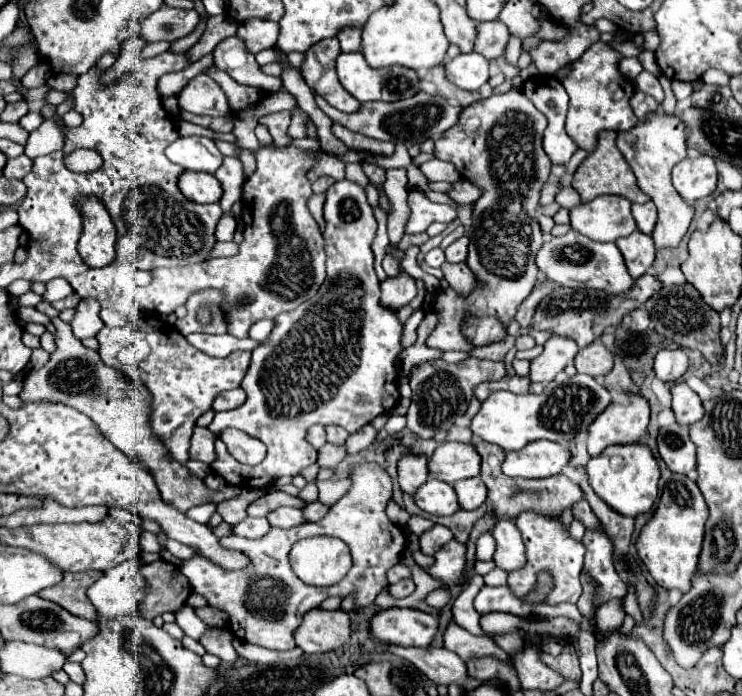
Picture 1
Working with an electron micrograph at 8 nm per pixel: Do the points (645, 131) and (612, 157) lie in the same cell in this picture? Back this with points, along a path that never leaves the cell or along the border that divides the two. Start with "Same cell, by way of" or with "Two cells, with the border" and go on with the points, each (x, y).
Two cells, with the border (618, 133), (617, 147), (624, 155), (630, 168), (634, 171), (640, 190), (647, 194), (651, 201)

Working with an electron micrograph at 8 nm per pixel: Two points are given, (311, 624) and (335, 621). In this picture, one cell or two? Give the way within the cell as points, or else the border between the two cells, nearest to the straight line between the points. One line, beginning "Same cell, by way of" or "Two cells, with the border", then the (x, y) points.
Same cell, by way of (323, 625)

